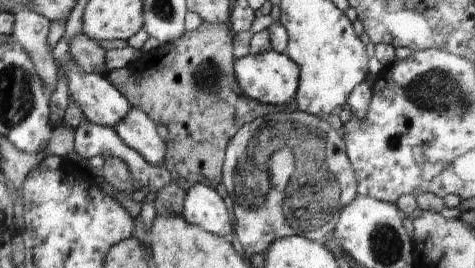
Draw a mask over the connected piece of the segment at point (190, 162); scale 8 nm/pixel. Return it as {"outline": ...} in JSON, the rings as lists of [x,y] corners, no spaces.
{"outline":[[[203,21],[197,30],[185,31],[181,38],[163,46],[163,50],[157,48],[155,52],[143,53],[138,60],[133,63],[129,62],[125,68],[108,71],[105,75],[109,82],[125,96],[132,108],[143,110],[151,115],[153,121],[167,128],[169,134],[164,140],[166,156],[163,166],[169,172],[173,182],[186,192],[195,184],[205,184],[213,189],[221,184],[227,146],[241,126],[269,112],[298,111],[295,99],[289,100],[288,104],[267,105],[249,99],[241,91],[234,72],[233,37],[234,34],[228,25],[213,25]]]}

